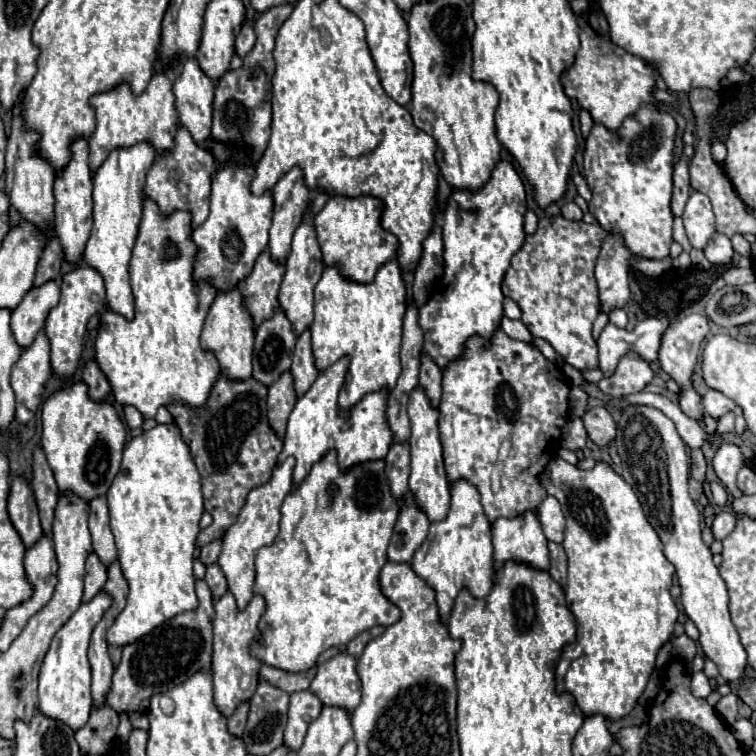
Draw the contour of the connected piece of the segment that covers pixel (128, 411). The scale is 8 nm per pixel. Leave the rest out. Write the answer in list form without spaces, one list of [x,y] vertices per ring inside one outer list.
[[[124,407],[124,417],[126,417],[126,425],[130,429],[136,429],[136,427],[142,427],[142,415],[134,409],[134,407]]]

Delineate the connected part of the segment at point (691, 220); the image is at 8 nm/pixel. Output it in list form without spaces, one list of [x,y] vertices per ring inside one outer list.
[[[692,191],[690,199],[686,203],[686,209],[684,209],[682,219],[684,219],[686,235],[688,235],[690,243],[692,243],[692,247],[704,249],[706,243],[708,243],[708,239],[716,231],[710,199],[704,193]]]

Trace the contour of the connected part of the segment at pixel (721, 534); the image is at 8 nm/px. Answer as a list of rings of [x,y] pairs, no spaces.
[[[722,511],[714,517],[714,523],[712,523],[712,533],[714,533],[714,539],[722,541],[724,537],[728,537],[732,533],[732,527],[736,525],[736,515],[732,511]]]

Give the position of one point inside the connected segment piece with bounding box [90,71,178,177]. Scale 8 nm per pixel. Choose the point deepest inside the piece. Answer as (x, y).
(122, 119)

